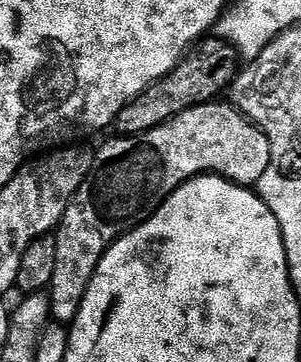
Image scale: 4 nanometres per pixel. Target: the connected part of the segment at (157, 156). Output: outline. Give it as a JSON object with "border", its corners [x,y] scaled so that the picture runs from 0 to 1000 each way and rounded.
{"border":[[[754,279],[671,285],[664,296],[615,301],[561,334],[465,373],[395,373],[379,381],[329,420],[312,420],[296,478],[269,500],[256,533],[216,577],[209,608],[176,641],[189,666],[189,732],[163,796],[163,823],[173,884],[196,898],[233,898],[256,876],[332,710],[379,677],[399,649],[422,646],[485,610],[608,506],[651,494],[658,483],[728,483],[764,506],[834,522],[907,461],[894,378],[880,378],[867,354]]]}

